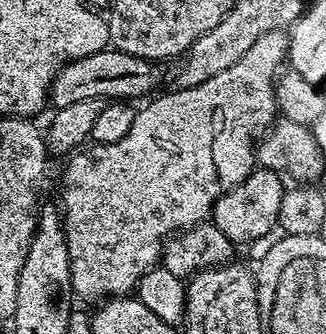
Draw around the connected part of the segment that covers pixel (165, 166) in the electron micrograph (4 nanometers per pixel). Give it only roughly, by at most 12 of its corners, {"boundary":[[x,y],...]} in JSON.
{"boundary":[[289,35],[68,159],[78,299],[129,296],[255,169]]}

